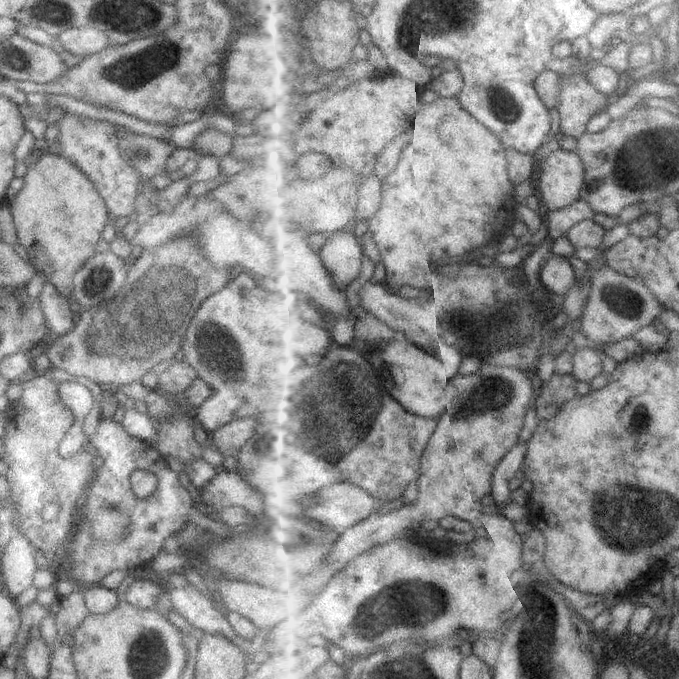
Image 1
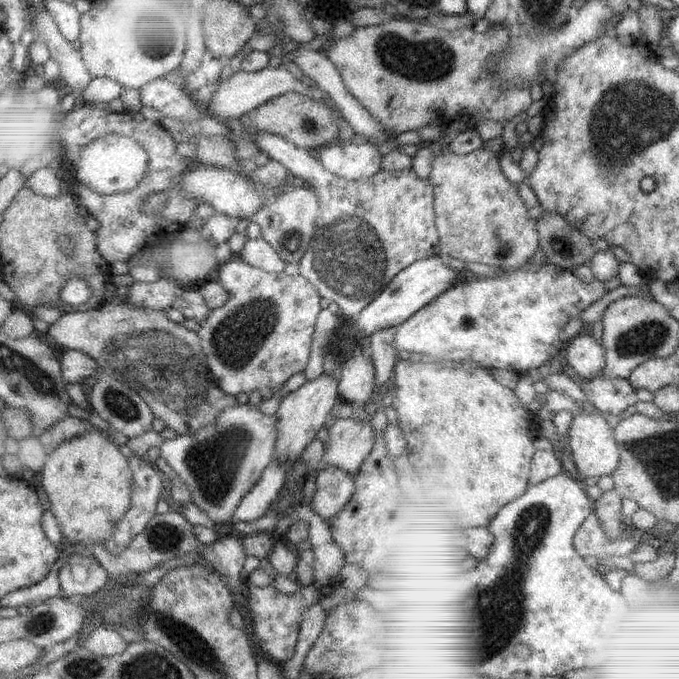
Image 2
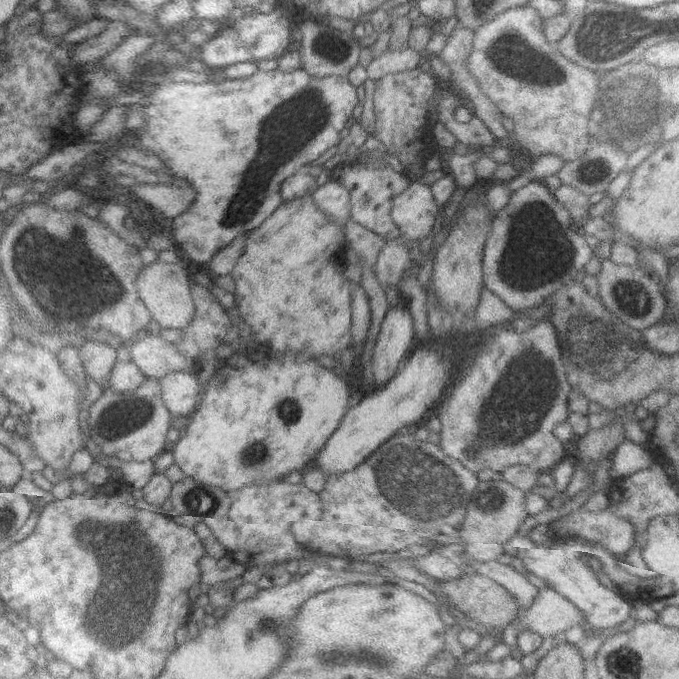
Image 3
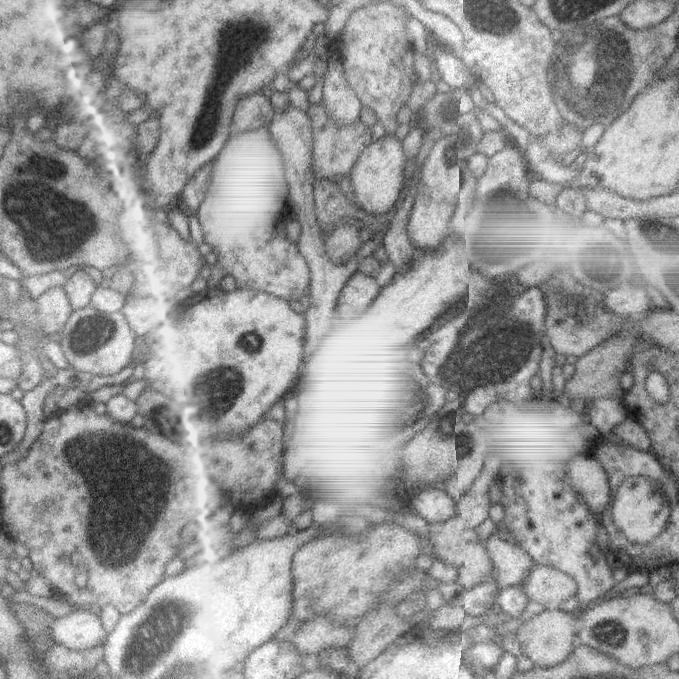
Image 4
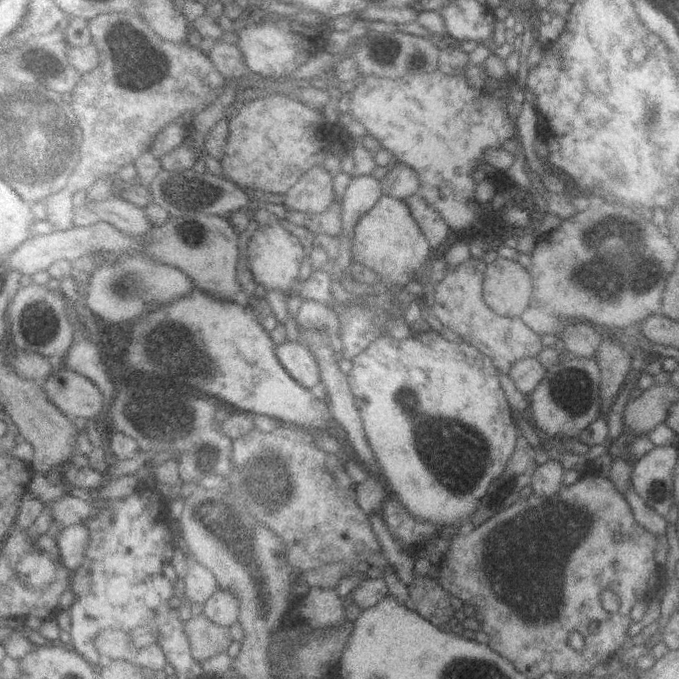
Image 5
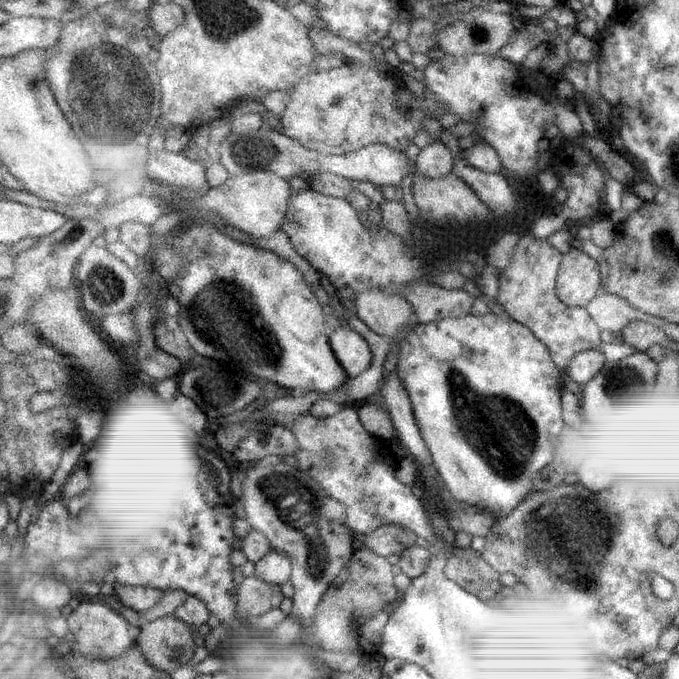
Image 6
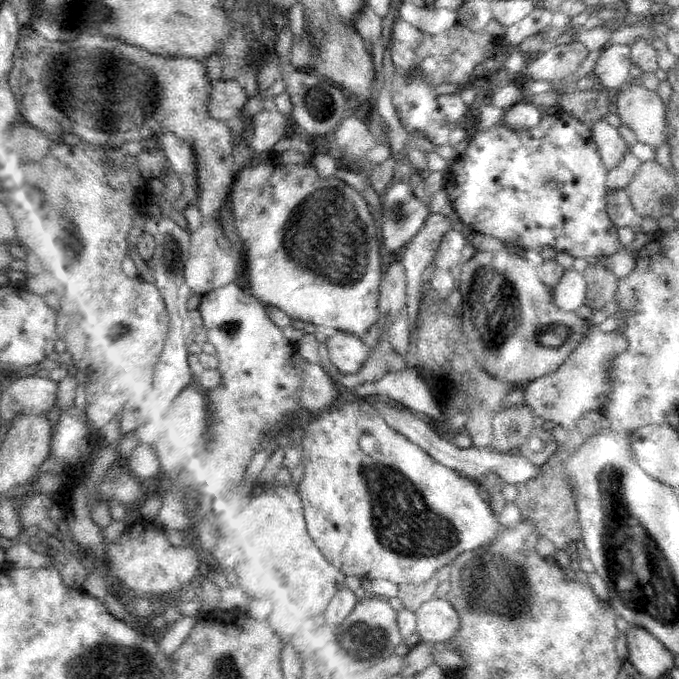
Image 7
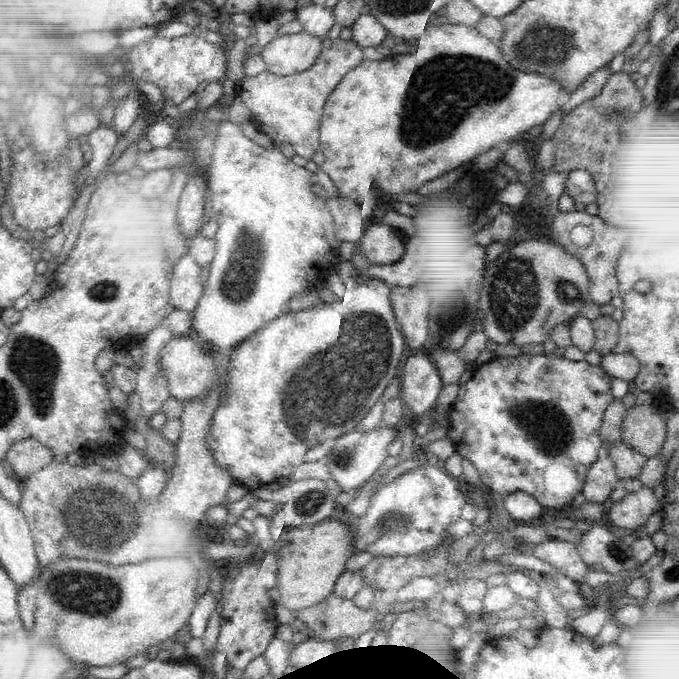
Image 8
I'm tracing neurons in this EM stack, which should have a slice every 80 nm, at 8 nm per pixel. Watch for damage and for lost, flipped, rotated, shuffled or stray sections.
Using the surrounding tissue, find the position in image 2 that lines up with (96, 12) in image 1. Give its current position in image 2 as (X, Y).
(131, 673)

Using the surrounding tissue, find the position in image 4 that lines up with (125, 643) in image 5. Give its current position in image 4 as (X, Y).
(550, 583)

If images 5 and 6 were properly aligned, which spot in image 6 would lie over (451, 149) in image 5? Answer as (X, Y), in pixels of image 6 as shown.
(518, 129)

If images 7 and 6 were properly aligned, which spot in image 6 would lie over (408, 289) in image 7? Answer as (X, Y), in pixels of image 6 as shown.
(293, 413)

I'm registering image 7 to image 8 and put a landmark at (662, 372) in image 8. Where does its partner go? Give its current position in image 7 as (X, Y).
(660, 255)

